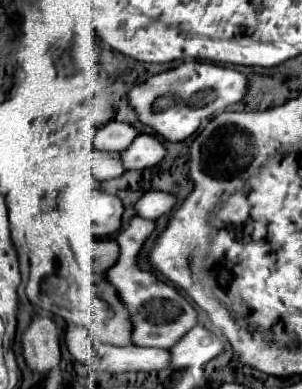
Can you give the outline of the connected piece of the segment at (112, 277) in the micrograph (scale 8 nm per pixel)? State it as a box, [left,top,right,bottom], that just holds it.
[107,218,197,348]

